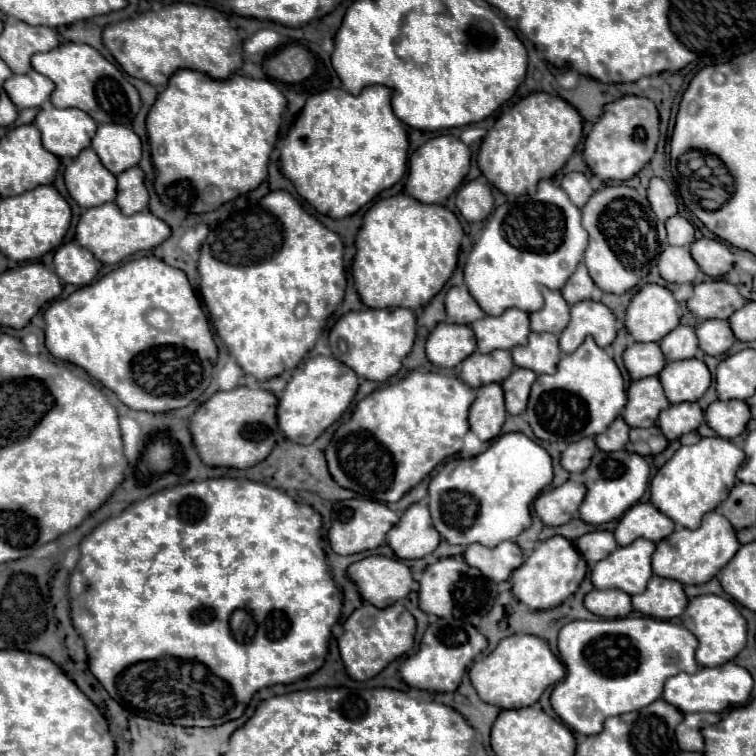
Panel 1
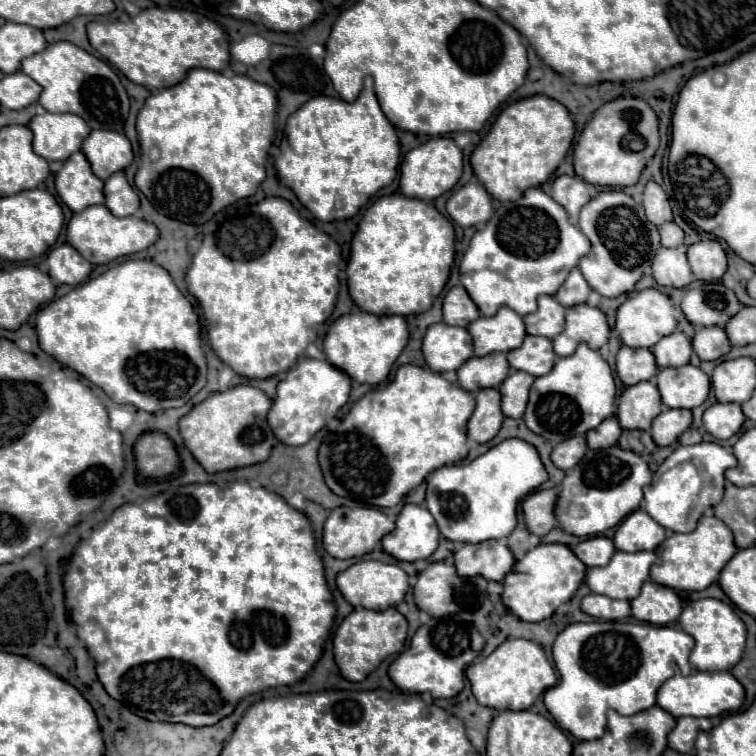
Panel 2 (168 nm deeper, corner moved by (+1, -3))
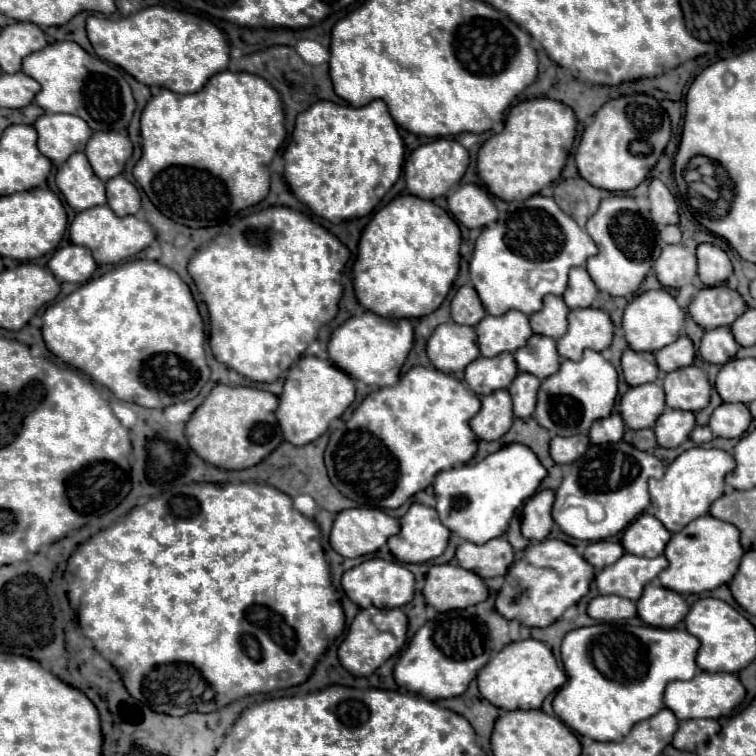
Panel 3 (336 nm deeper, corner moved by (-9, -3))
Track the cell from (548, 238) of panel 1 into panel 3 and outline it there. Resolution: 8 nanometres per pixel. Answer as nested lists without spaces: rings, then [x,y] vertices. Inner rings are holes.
[[[534,195],[526,201],[506,203],[498,223],[482,229],[470,261],[470,279],[486,313],[502,315],[510,309],[518,309],[530,315],[542,309],[544,295],[562,295],[566,289],[568,271],[584,265],[594,253],[598,253],[594,241],[570,215],[562,213],[552,197]],[[534,269],[554,271],[554,277],[550,281],[532,281],[530,271]]]

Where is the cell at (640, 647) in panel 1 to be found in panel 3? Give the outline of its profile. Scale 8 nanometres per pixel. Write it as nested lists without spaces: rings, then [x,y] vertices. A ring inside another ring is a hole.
[[[598,623],[574,629],[566,633],[562,641],[562,663],[568,681],[552,701],[554,713],[578,735],[594,741],[622,741],[638,721],[652,717],[664,707],[662,695],[670,681],[696,675],[696,651],[698,639],[686,633],[686,629],[656,629],[648,625],[632,627],[624,623]]]

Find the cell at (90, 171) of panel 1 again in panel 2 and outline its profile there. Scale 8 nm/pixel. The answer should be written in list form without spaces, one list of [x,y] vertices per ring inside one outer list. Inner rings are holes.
[[[82,151],[64,161],[64,167],[56,175],[56,191],[74,213],[104,203],[104,181],[94,175]]]

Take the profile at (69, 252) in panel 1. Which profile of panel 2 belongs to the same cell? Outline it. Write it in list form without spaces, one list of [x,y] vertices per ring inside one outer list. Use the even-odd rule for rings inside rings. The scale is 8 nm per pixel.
[[[60,245],[58,249],[52,249],[48,253],[48,275],[54,283],[66,283],[66,285],[78,285],[88,279],[92,273],[92,263],[86,261],[72,245]]]

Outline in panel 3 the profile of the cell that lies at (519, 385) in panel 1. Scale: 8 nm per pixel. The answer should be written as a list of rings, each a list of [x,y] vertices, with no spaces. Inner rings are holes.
[[[518,373],[518,377],[508,387],[508,393],[514,401],[514,415],[516,417],[530,417],[534,413],[536,405],[536,393],[538,393],[540,379],[532,373]]]

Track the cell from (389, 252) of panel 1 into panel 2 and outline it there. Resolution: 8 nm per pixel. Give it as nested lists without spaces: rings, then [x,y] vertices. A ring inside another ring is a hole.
[[[400,193],[376,199],[364,213],[358,231],[352,239],[352,253],[348,263],[348,291],[354,303],[374,315],[416,315],[430,309],[434,299],[442,293],[450,267],[454,263],[454,227],[432,205],[408,199]]]

